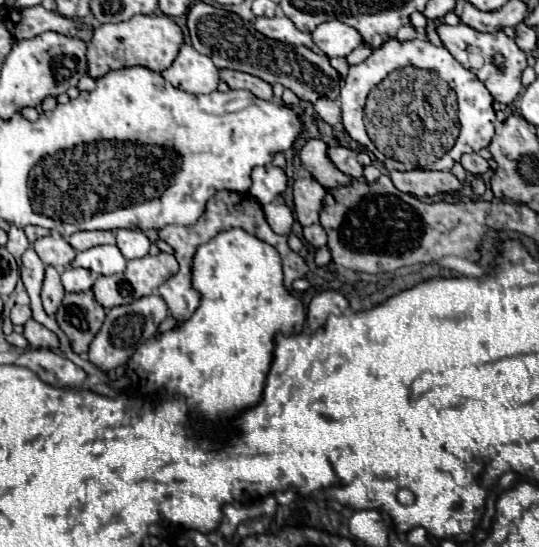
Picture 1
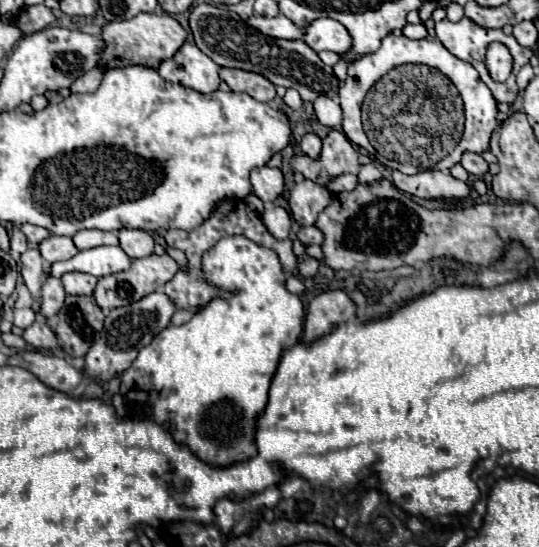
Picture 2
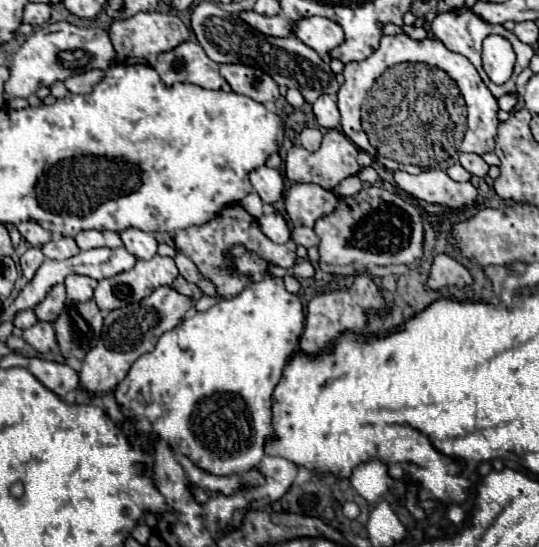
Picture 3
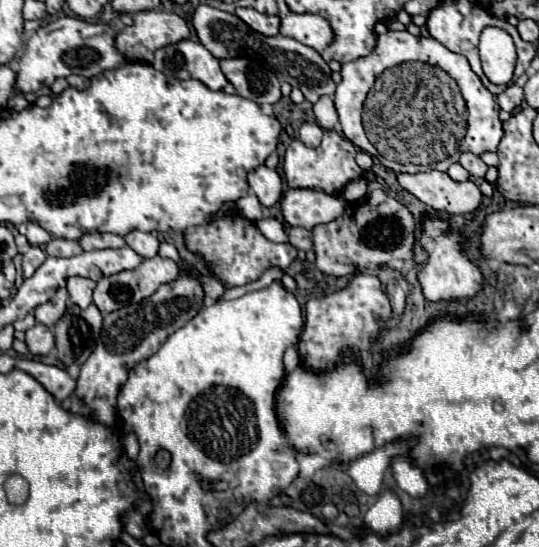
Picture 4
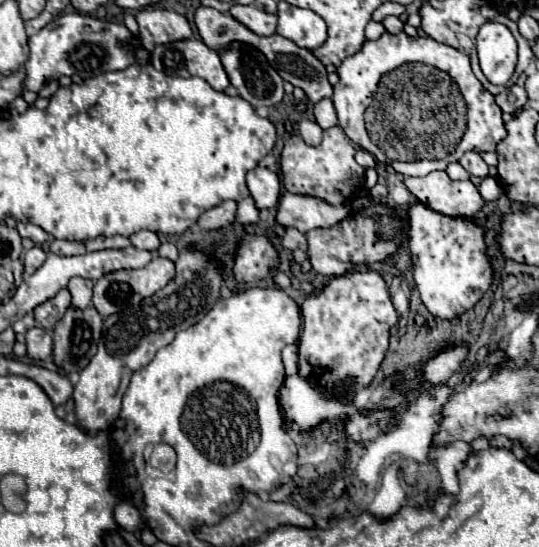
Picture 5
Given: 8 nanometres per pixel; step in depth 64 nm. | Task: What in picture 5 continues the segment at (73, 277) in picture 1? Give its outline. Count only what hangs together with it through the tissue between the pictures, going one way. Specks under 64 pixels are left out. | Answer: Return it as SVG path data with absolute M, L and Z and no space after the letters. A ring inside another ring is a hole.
M72 278L68 282L68 290L72 294L72 304L78 306L80 310L84 310L86 306L90 306L90 302L92 302L92 286L94 286L92 280Z

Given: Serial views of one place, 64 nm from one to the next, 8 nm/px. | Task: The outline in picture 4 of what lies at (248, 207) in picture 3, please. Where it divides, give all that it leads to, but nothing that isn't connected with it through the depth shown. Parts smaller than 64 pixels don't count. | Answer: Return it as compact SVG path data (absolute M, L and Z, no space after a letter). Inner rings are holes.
M248 194L248 196L240 198L236 202L236 210L242 216L248 216L248 220L252 220L252 222L256 222L256 220L262 218L262 204L260 204L260 200L254 194Z

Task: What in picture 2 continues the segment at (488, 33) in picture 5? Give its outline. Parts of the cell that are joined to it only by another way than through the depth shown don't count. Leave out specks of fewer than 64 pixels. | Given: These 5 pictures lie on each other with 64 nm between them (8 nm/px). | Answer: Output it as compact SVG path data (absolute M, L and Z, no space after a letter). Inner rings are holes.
M493 42L488 46L486 66L494 80L506 80L512 70L512 56L503 44Z

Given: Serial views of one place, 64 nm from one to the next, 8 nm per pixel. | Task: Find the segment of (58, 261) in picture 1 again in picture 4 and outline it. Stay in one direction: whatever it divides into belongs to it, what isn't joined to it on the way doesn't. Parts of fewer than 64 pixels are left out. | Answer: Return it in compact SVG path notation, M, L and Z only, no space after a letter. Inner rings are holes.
M52 238L48 244L46 244L46 254L48 256L54 256L54 258L70 258L70 256L76 256L80 254L82 248L76 240L64 240L64 238Z

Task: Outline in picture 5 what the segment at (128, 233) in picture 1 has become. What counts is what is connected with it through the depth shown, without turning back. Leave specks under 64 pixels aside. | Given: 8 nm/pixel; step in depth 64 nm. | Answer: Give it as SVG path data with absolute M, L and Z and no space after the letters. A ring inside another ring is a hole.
M150 230L134 232L134 234L130 236L130 242L132 242L134 248L138 248L138 250L148 250L148 252L152 252L152 254L156 254L156 252L158 252L158 246L160 246L158 236L156 236L154 232L150 232Z

